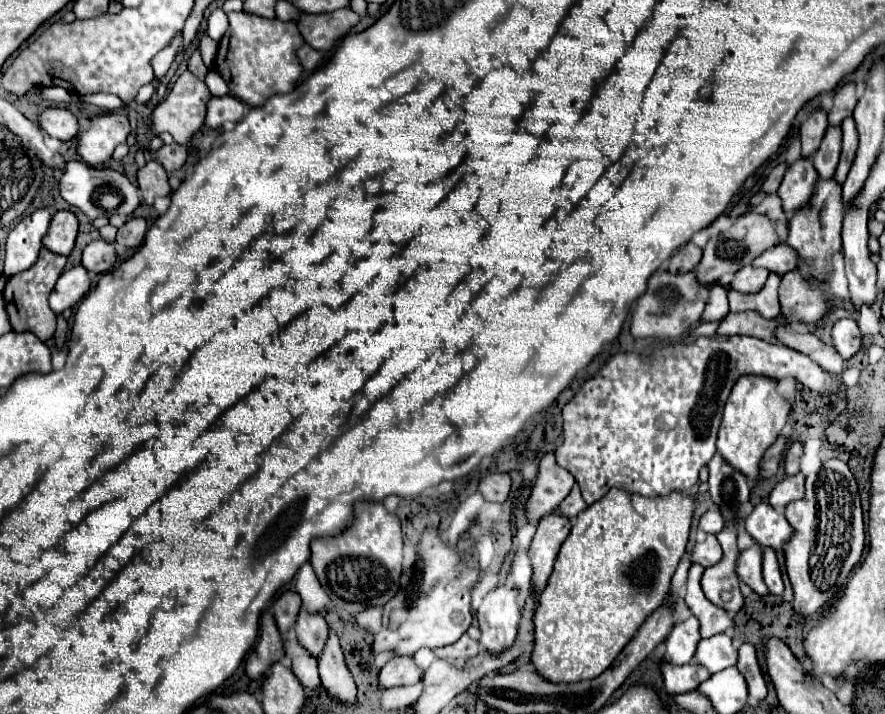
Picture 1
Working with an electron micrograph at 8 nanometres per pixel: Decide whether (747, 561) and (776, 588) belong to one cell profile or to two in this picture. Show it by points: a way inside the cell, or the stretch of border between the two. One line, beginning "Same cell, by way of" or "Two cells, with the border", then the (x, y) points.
Two cells, with the border (762, 547), (761, 575), (763, 576), (766, 586), (768, 587), (769, 593)

